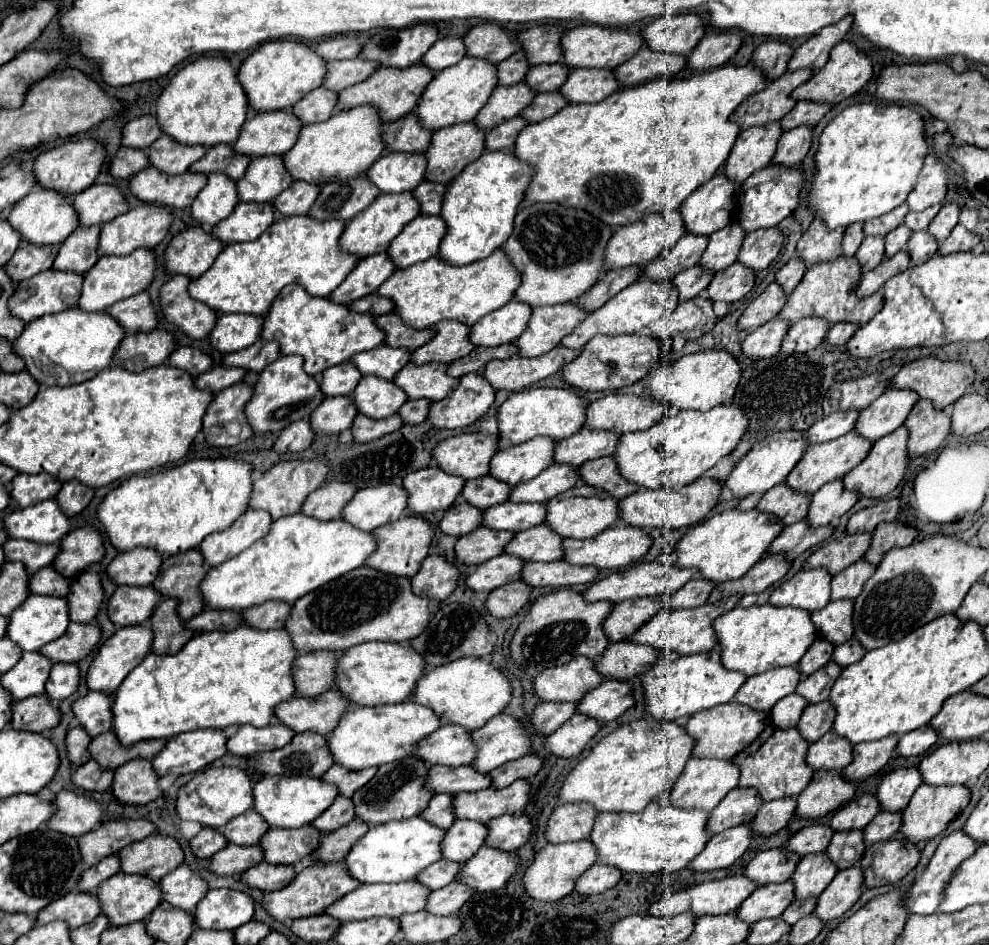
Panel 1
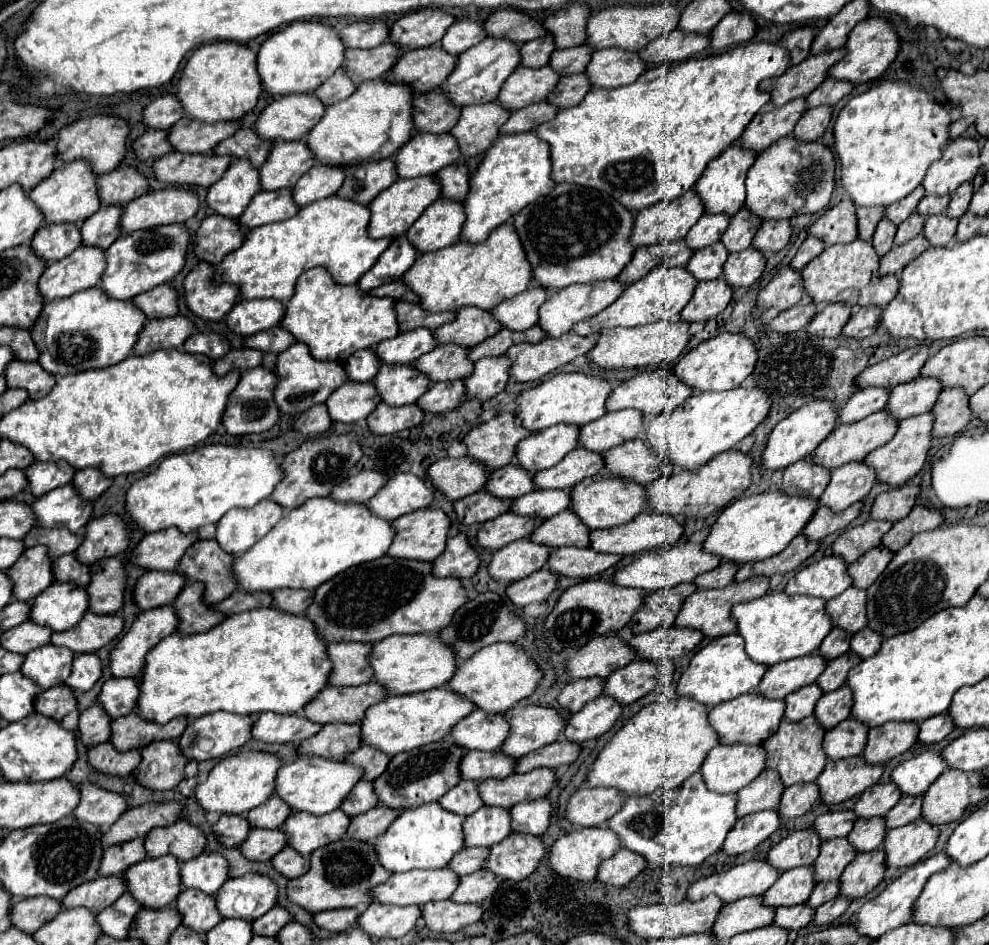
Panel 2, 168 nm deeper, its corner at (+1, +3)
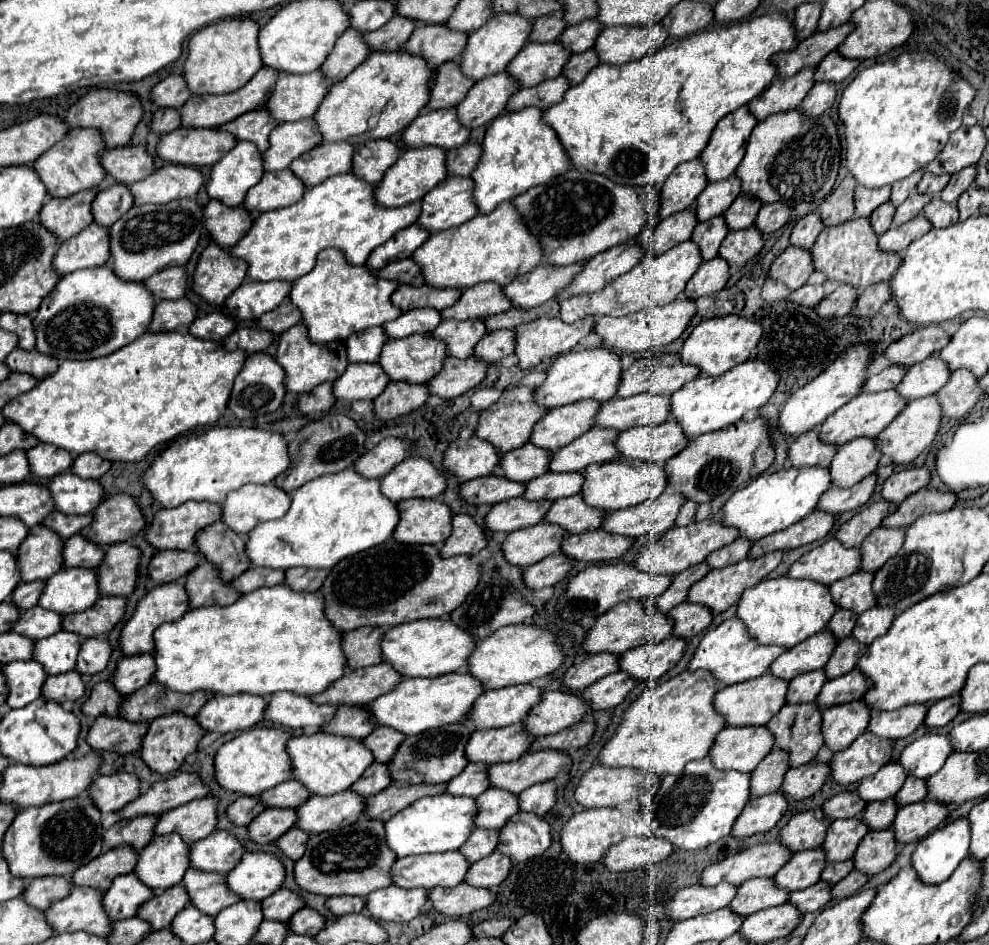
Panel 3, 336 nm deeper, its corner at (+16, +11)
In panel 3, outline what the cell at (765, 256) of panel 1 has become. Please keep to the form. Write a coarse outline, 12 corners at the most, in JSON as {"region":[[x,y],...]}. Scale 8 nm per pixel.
{"region":[[762,204],[756,228],[772,234],[790,218],[790,208],[780,204]]}

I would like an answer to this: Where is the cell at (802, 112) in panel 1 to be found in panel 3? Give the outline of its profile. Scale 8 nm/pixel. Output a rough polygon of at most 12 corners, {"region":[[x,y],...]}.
{"region":[[830,52],[816,66],[816,82],[844,82],[860,60]]}

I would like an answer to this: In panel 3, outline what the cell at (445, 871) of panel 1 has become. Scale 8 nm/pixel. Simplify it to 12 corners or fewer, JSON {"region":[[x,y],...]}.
{"region":[[476,828],[464,850],[470,862],[490,856],[500,838],[498,830]]}

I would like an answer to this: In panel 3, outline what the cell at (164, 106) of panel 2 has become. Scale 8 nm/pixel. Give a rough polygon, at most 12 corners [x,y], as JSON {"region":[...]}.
{"region":[[168,76],[152,90],[154,104],[182,108],[192,92],[184,76]]}

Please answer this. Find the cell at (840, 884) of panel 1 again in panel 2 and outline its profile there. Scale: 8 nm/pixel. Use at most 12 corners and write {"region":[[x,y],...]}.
{"region":[[883,850],[857,854],[839,878],[839,896],[857,900],[885,876]]}

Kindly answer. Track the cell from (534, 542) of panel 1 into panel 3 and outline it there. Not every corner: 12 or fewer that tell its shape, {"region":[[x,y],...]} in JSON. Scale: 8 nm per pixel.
{"region":[[582,494],[558,498],[544,522],[570,534],[598,530],[606,510]]}

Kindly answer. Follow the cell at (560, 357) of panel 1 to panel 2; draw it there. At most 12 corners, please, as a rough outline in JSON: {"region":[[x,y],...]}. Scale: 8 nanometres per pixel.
{"region":[[595,336],[513,344],[509,376],[539,380],[587,354]]}

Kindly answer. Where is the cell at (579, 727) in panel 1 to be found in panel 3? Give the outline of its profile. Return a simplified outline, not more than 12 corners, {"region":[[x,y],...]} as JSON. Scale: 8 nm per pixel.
{"region":[[614,672],[584,690],[592,710],[618,706],[636,678]]}

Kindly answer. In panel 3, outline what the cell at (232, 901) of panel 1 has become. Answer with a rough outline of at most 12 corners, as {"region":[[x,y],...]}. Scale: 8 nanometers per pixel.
{"region":[[246,852],[228,872],[244,900],[264,900],[286,878],[270,852]]}

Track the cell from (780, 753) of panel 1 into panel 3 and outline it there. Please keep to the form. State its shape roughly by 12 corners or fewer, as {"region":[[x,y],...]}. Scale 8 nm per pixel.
{"region":[[816,702],[786,704],[766,726],[790,766],[824,744]]}

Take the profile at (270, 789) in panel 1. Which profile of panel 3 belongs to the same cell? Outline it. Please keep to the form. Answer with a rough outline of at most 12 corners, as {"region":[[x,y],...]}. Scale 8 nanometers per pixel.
{"region":[[326,732],[288,742],[312,794],[348,790],[374,762],[362,740]]}

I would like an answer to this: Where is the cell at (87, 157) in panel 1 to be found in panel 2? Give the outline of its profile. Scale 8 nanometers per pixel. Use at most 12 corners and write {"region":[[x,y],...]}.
{"region":[[93,116],[61,130],[57,160],[85,160],[97,176],[119,166],[131,132]]}

